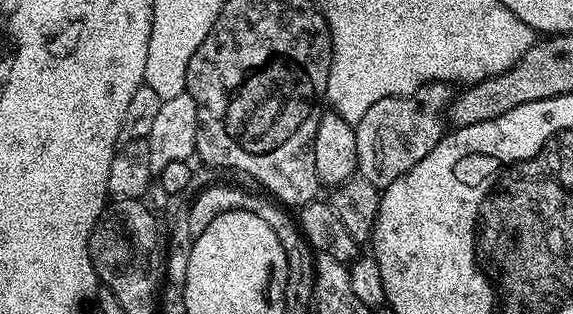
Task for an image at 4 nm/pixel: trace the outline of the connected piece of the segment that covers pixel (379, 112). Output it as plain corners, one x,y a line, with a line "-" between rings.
428,82
412,94
378,100
378,104
374,104
374,108
370,108
366,116
355,123
359,177
383,188
394,184
398,176
410,172
418,160
430,156
446,133
446,111
453,97
454,90
449,83

